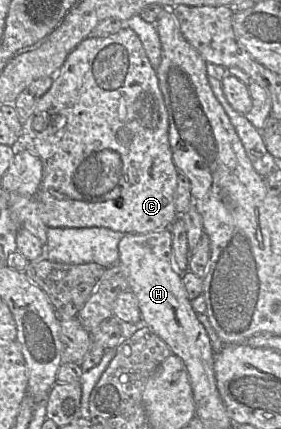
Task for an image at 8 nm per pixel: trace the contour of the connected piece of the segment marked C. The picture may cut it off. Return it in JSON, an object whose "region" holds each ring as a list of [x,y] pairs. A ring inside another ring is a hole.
{"region":[[[124,26],[118,33],[106,37],[89,36],[84,39],[67,57],[64,64],[53,78],[51,88],[37,99],[30,116],[23,121],[20,147],[37,156],[43,165],[43,175],[40,189],[36,195],[38,214],[49,228],[69,227],[105,227],[125,234],[139,234],[157,232],[170,229],[179,217],[175,207],[175,194],[179,171],[174,165],[169,143],[169,118],[164,98],[159,87],[157,69],[149,62],[138,35],[128,26]],[[50,115],[50,123],[43,131],[35,131],[33,120],[36,116]]]}

